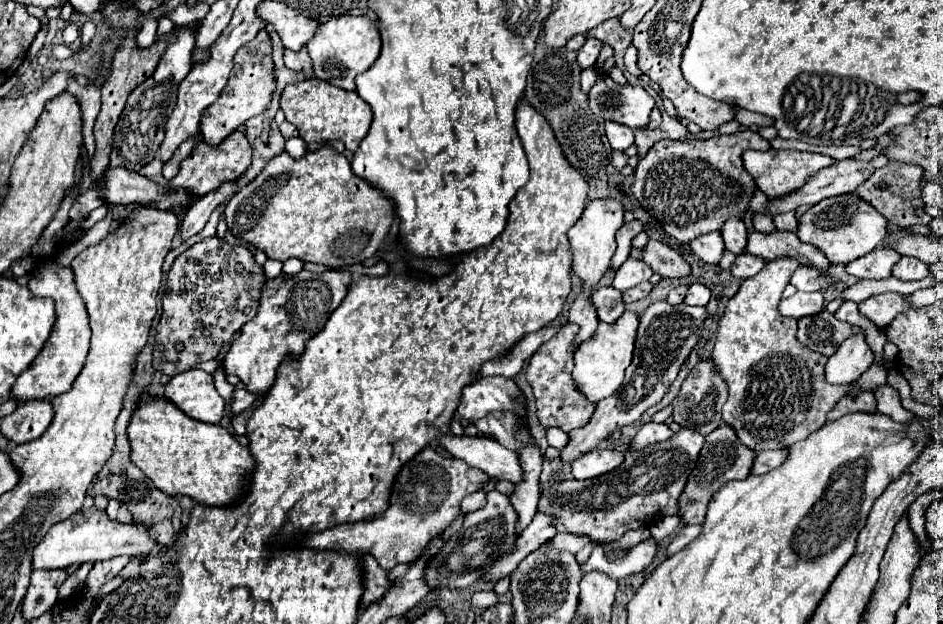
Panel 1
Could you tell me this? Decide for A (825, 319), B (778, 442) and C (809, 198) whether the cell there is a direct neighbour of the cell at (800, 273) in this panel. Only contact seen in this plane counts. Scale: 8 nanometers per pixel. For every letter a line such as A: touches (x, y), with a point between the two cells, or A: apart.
A: apart
B: touches (793, 272)
C: apart

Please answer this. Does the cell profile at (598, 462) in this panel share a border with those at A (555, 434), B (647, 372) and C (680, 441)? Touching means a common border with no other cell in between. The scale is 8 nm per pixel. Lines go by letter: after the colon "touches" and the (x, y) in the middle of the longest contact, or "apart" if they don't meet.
A: apart
B: touches (584, 454)
C: touches (601, 474)

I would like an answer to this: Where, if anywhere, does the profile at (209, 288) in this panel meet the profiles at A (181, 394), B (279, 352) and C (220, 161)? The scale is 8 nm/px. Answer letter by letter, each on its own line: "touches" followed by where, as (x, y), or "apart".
A: touches (183, 370)
B: touches (258, 307)
C: apart

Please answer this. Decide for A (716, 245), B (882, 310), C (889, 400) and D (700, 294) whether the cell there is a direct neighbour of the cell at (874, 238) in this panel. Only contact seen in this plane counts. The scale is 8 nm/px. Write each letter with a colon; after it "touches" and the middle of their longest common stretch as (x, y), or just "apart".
A: apart
B: apart
C: apart
D: apart

